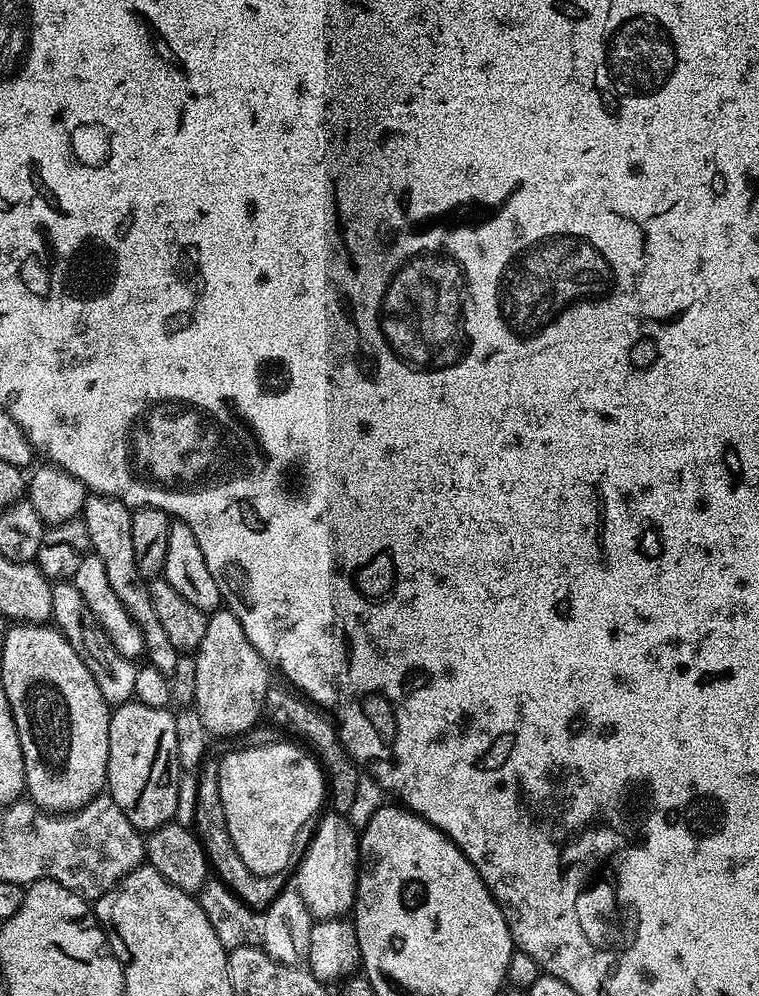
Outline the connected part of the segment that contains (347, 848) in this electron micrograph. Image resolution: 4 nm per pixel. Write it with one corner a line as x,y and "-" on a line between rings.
331,810
325,811
315,821
315,828
316,833
313,834
312,841
307,841
300,864
294,868
295,890
302,902
306,902
310,914
316,920
347,917
353,911
356,902
356,878
360,862
357,829
353,828
347,815

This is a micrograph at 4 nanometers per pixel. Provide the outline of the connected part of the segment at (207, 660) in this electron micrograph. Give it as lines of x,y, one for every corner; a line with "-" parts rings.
227,610
211,613
206,622
206,635
202,637
195,658
198,682
194,707
198,710
198,718
202,718
202,726
206,726
213,737
240,736
250,731
264,716
270,666
262,654
250,646
242,622

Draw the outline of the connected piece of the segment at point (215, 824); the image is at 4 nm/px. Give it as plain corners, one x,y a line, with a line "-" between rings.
204,788
204,800
196,800
200,804
200,816
194,816
194,820
200,820
198,827
194,829
200,844
208,844
204,856
207,858
211,871
215,879
220,880
245,904
246,907
253,910
263,910
271,906
274,898
282,894
286,887
286,880
283,875
279,876
259,876
246,866
246,862
236,860
238,852
232,852
234,842
230,838
230,830
226,830
226,820
220,820
216,812
220,812
222,800
216,800
216,795
220,791
218,788

